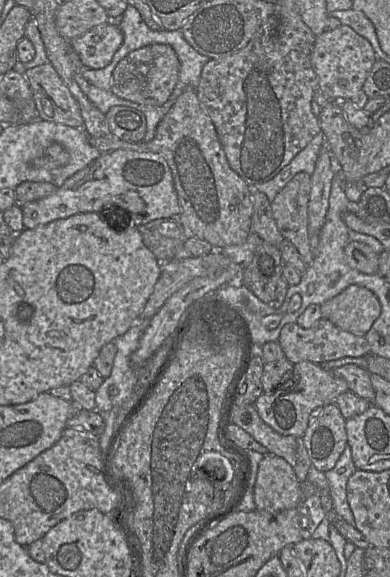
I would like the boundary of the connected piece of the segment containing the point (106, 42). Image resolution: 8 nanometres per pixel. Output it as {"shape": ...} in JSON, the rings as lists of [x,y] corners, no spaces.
{"shape":[[[109,21],[69,41],[84,68],[101,69],[112,60],[123,43],[123,32],[117,24]]]}

